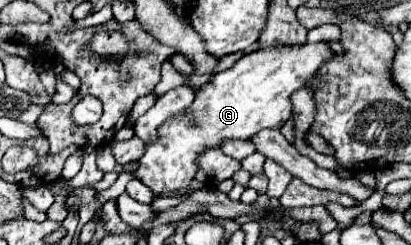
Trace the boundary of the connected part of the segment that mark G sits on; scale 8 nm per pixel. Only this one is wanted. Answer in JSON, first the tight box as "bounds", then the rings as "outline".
{"bounds":[133,43,333,195],"outline":[[[305,43],[301,47],[275,47],[275,49],[259,49],[243,55],[231,69],[213,75],[209,83],[205,83],[197,93],[195,101],[187,107],[187,117],[175,117],[165,121],[159,127],[157,141],[145,145],[145,155],[137,161],[137,171],[133,175],[147,185],[155,195],[173,193],[179,189],[187,189],[197,173],[197,157],[207,149],[221,147],[227,139],[243,139],[249,141],[261,129],[281,129],[283,123],[291,117],[289,95],[295,89],[301,89],[309,79],[313,79],[325,59],[331,59],[333,51],[327,43]]]}

